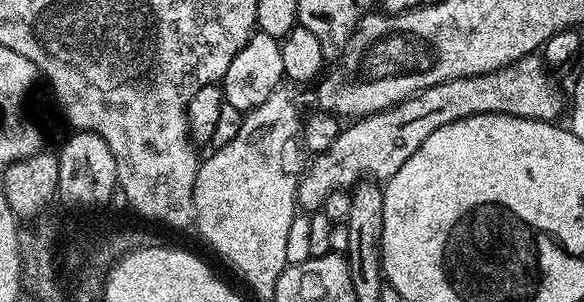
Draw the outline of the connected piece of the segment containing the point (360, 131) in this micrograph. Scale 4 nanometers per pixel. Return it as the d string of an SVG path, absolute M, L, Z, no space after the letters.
M540 53L528 54L503 68L492 70L490 74L447 80L422 90L390 110L358 117L342 129L328 151L316 155L314 162L317 163L314 166L312 163L302 174L297 188L298 207L305 212L317 212L336 190L375 180L371 178L378 178L377 182L381 184L388 182L415 153L415 148L435 132L435 128L455 124L455 120L463 120L467 116L506 114L527 120L557 122L564 110L566 113L567 98L561 95L559 87L553 86L548 69L550 67Z

